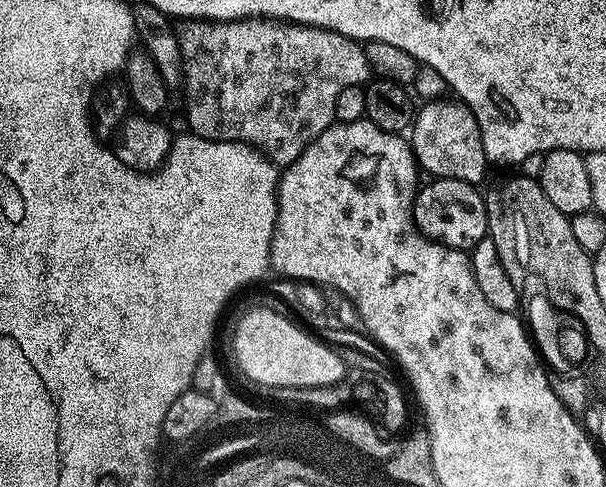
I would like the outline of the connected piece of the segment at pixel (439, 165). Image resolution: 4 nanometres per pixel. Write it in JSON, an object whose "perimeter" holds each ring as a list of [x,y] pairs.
{"perimeter":[[[441,96],[435,100],[428,100],[417,109],[416,117],[410,127],[410,145],[412,152],[421,171],[429,170],[436,178],[453,178],[463,182],[480,184],[484,178],[484,173],[490,169],[490,163],[486,152],[482,148],[482,132],[478,128],[478,120],[474,112],[463,102],[451,100],[447,102],[447,97]]]}

